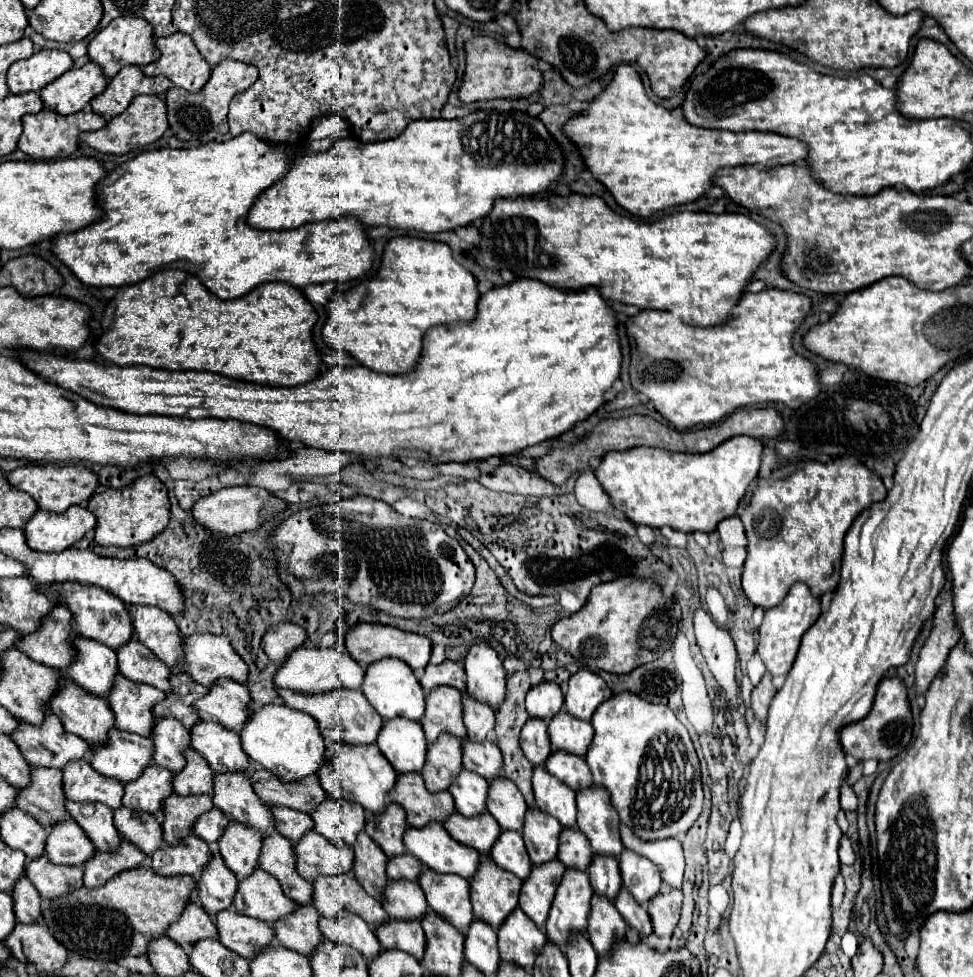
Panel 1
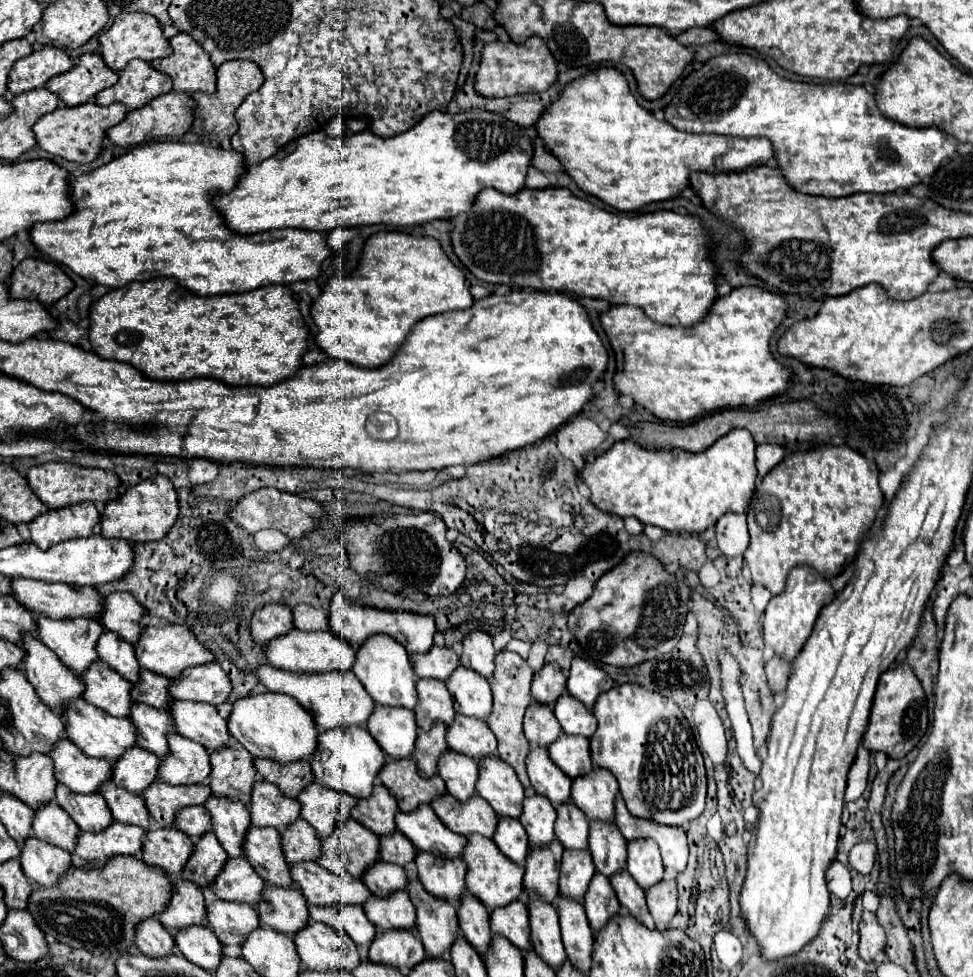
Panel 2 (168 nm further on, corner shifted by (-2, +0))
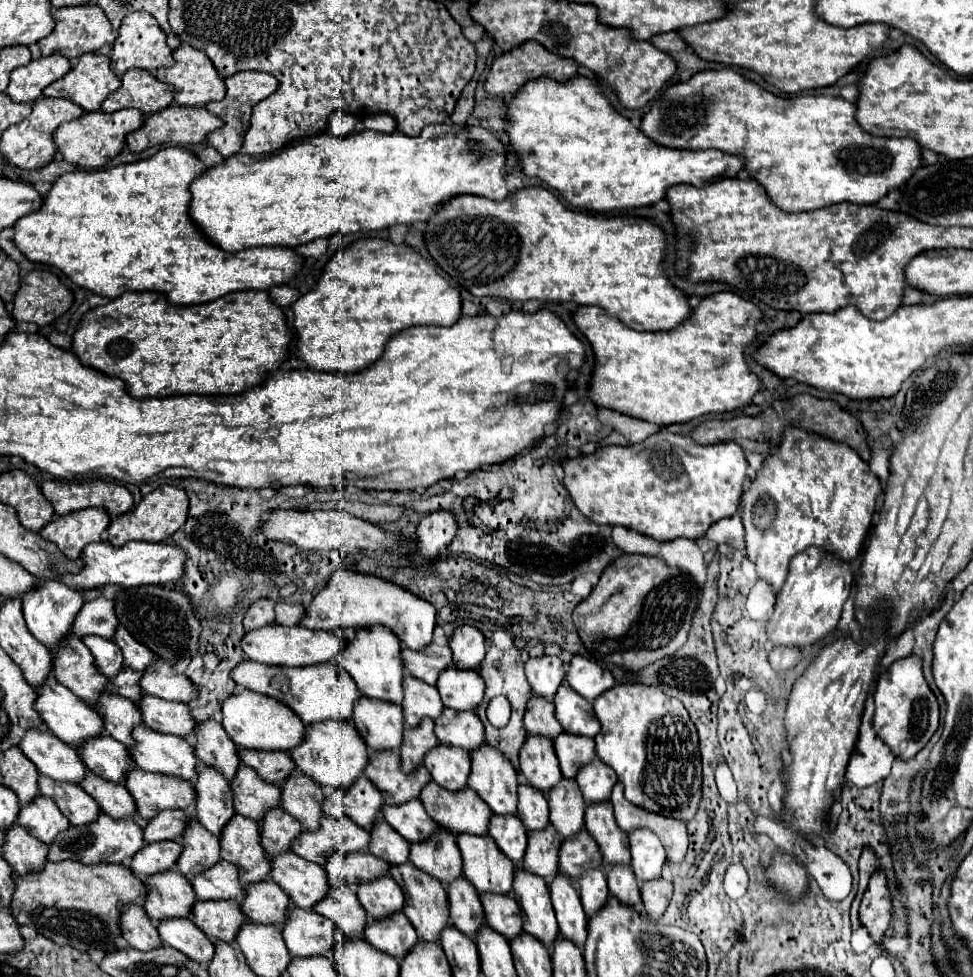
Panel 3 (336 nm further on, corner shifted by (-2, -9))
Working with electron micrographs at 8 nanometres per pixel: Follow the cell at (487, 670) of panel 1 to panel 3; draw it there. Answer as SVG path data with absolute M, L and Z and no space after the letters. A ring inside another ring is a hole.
M473 625L455 627L449 647L453 651L453 665L457 669L477 669L485 657L485 637Z

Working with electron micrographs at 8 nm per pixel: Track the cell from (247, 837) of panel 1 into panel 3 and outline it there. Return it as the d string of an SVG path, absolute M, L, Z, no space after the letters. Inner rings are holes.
M197 765L197 783L195 783L197 821L213 835L221 835L223 825L233 815L235 815L233 793L227 779L215 767Z

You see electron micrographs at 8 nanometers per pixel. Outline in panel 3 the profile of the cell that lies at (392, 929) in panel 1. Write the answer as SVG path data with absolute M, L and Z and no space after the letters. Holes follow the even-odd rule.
M383 877L383 881L371 881L371 885L359 885L357 897L373 919L397 913L405 903L403 891L391 877Z

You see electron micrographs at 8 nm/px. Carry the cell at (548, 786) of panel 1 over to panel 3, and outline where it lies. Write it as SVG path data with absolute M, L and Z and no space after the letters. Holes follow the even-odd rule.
M527 737L523 749L519 751L519 769L539 791L547 793L555 787L561 781L561 773L553 741L547 741L547 737Z

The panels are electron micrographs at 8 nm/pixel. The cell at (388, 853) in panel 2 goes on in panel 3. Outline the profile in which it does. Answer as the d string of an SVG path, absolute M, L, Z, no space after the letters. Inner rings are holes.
M379 819L379 825L375 825L375 829L371 829L369 833L371 833L369 853L385 859L391 865L399 865L407 861L409 843L403 841L403 837L399 837L399 833L395 833L395 829L387 825L387 821Z

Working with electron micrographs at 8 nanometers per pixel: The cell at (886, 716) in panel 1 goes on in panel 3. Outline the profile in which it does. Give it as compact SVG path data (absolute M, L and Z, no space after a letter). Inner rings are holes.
M917 655L893 661L889 669L879 675L873 699L875 699L873 729L901 759L915 757L929 743L931 735L939 727L939 703L923 677L921 657Z

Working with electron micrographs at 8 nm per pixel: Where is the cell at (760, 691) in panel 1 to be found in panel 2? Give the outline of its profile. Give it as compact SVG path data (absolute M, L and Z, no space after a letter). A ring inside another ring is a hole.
M773 656L769 662L765 662L765 674L767 674L767 684L773 694L783 692L789 680L789 664L783 662L779 656Z

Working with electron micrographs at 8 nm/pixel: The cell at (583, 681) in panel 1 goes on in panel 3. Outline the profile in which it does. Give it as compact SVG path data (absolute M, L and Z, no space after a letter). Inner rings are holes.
M575 655L569 663L567 683L587 701L595 701L603 691L615 685L615 679L609 669L601 669L597 663L589 661L583 655Z

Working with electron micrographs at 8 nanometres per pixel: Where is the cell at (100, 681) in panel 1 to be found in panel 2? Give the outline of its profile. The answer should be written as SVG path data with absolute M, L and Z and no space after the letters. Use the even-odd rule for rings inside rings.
M37 616L37 626L39 640L49 646L77 676L83 676L83 672L99 660L97 642L105 628L95 624L95 620L51 620L47 616Z

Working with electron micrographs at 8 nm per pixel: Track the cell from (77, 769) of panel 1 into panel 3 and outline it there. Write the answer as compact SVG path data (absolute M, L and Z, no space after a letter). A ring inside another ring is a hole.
M29 729L29 733L23 735L23 741L19 741L19 749L35 763L41 775L55 781L81 783L87 771L77 751L45 729Z

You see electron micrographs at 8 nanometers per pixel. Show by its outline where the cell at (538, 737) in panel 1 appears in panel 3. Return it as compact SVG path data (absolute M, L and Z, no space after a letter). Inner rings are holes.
M531 697L525 711L525 729L529 735L545 735L555 739L563 727L555 719L555 705L553 701L543 701L543 697Z

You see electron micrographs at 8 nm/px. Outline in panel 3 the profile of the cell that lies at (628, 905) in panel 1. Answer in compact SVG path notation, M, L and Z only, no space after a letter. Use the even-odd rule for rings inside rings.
M615 865L615 869L605 869L605 875L611 895L615 895L619 901L627 905L637 905L641 901L639 885L629 865Z

